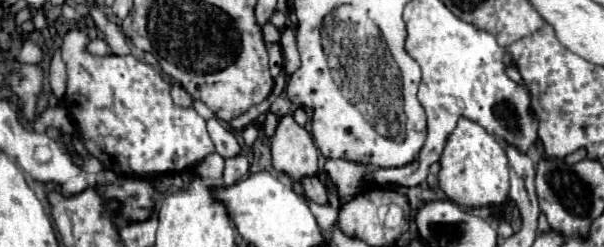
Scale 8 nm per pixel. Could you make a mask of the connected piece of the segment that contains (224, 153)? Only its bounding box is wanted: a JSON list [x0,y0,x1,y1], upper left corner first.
[207,117,239,157]

